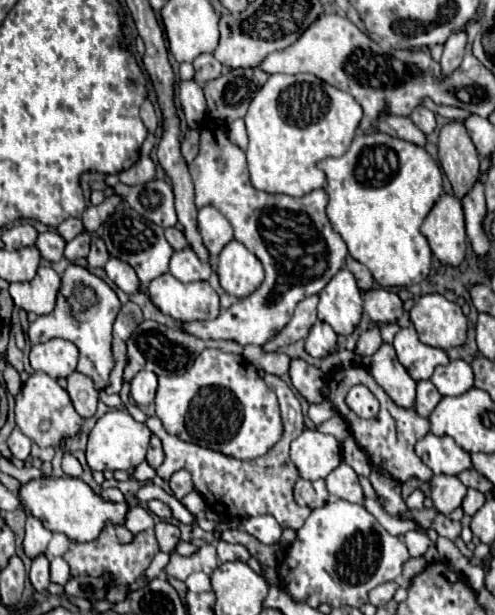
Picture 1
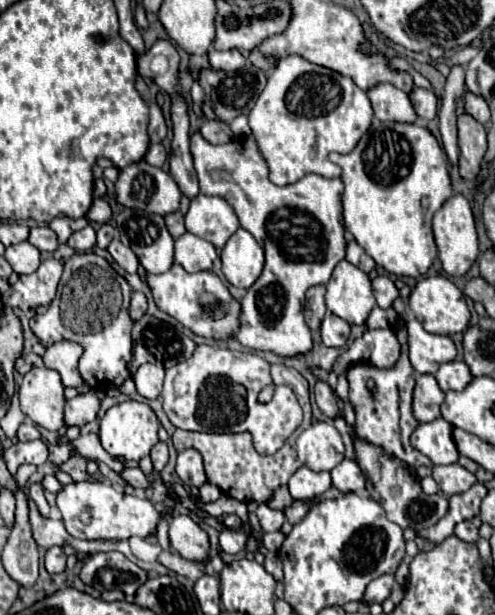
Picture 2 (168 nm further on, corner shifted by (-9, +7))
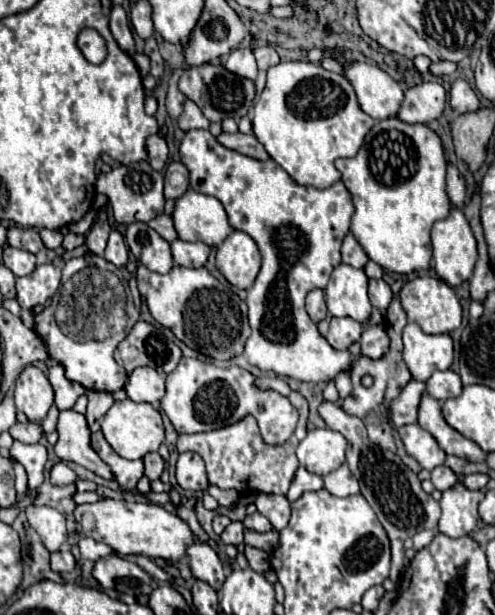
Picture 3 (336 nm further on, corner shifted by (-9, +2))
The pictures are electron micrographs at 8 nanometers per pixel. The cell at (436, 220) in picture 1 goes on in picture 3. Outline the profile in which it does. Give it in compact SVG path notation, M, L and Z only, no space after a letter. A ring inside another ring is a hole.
M452 208L448 218L438 220L432 226L432 258L434 258L436 274L442 280L446 280L446 284L450 284L450 286L460 286L462 282L466 282L472 276L474 264L478 260L478 248L476 248L476 238L472 234L470 224L464 218L462 210Z

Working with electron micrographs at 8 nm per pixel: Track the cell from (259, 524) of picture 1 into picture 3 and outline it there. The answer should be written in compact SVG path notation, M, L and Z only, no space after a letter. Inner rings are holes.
M254 512L254 514L246 516L246 518L244 518L244 526L246 526L248 530L254 530L254 532L268 532L268 530L272 530L270 520L264 518L260 512Z

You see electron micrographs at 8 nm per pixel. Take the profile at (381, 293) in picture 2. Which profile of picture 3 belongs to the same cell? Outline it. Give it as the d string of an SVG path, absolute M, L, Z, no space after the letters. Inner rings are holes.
M372 278L370 284L368 284L368 296L370 296L370 302L372 302L374 308L386 310L390 300L392 300L392 290L384 280L374 280Z

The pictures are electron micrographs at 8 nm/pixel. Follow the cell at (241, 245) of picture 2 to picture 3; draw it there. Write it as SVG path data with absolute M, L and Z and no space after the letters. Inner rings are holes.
M232 230L232 234L218 246L216 268L232 286L248 290L260 270L260 252L256 242L246 232Z

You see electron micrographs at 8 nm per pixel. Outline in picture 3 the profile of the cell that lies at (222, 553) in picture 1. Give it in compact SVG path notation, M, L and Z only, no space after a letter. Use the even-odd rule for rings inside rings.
M230 522L226 526L226 530L220 534L220 538L224 544L234 544L234 546L242 544L244 542L244 524L242 522Z

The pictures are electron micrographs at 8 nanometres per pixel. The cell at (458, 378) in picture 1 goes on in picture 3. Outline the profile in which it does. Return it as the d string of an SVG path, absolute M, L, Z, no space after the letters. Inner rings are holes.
M438 370L426 380L426 394L436 400L448 400L462 392L460 376L452 370Z

